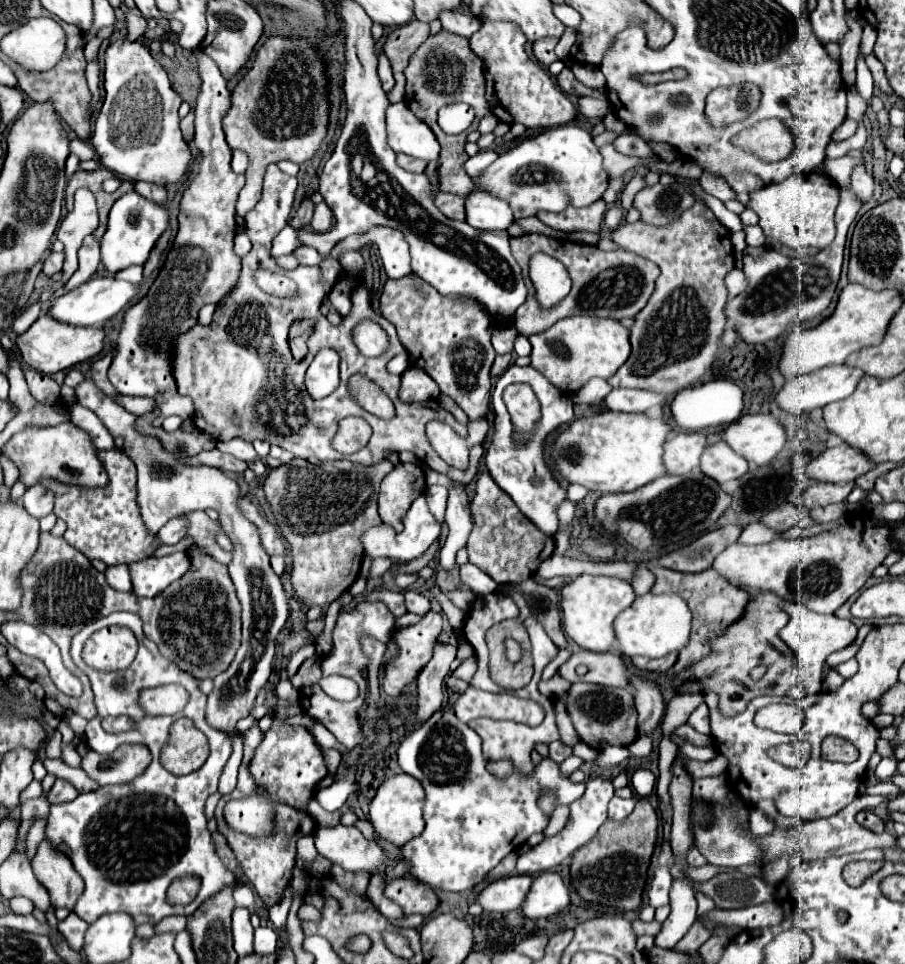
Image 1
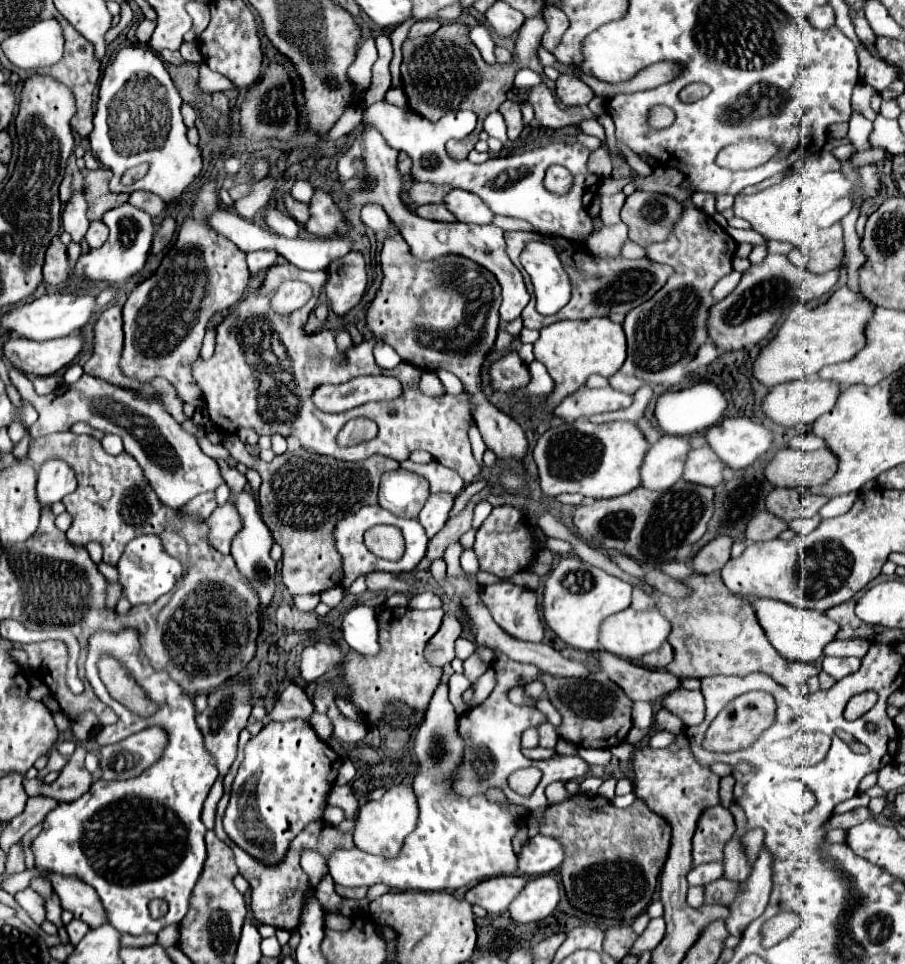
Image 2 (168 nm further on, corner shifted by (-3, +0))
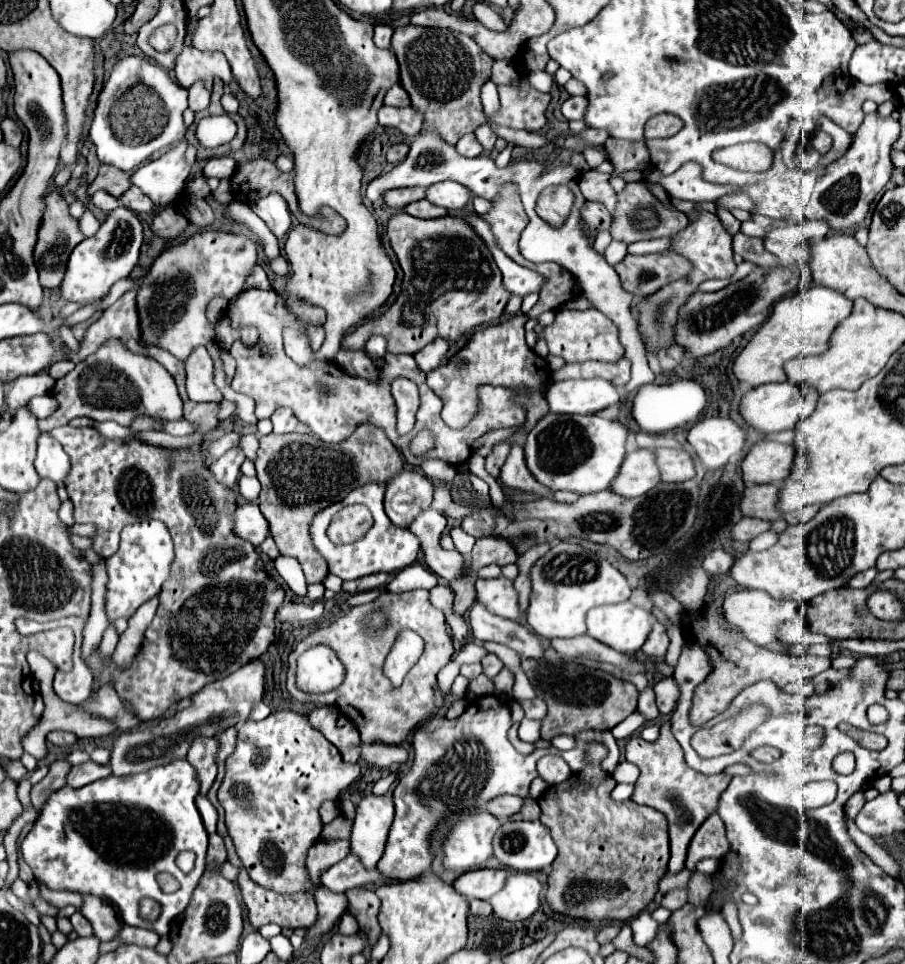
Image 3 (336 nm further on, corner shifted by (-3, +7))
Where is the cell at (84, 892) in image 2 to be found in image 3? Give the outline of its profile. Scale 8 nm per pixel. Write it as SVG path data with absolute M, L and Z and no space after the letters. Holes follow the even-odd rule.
M84 895L82 899L84 899L84 905L80 911L92 923L94 935L98 939L106 939L106 941L116 939L122 929L122 921L118 919L116 911L102 899L88 899L88 895Z

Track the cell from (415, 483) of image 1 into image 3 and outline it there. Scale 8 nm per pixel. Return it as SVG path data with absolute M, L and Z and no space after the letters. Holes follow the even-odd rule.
M402 471L386 485L384 509L396 527L408 527L432 503L434 485L416 471Z

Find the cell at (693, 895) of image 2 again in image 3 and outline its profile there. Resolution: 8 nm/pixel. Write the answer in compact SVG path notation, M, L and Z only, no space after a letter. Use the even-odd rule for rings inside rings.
M676 889L676 891L670 891L670 893L664 895L662 907L670 909L670 911L676 911L676 909L680 909L686 901L688 901L688 891L686 891L686 889Z

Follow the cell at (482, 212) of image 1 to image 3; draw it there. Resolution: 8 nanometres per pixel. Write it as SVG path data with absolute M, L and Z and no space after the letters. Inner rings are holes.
M440 181L426 189L426 199L444 209L462 209L470 201L470 191L454 181Z

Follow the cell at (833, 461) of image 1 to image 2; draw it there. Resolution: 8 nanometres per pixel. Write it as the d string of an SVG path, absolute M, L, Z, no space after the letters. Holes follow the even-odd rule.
M786 448L776 452L772 462L766 466L766 478L774 486L784 488L820 488L838 470L838 458L832 450L820 448L814 452L802 452Z

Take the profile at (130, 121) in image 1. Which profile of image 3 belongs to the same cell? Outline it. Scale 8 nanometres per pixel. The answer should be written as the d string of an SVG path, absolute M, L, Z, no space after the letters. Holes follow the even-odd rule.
M144 55L124 57L114 65L104 91L98 97L88 137L96 145L98 159L122 171L134 171L144 159L150 159L156 151L170 147L172 143L176 143L176 159L184 159L186 127L182 111L186 107L188 91L172 81L164 67L144 59Z

